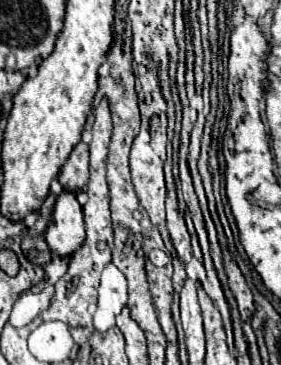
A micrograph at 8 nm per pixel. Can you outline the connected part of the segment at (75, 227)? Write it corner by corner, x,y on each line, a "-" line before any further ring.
63,191
57,197
45,241
49,249
59,257
73,255
77,247
81,247
81,243
85,241
83,211
73,193

